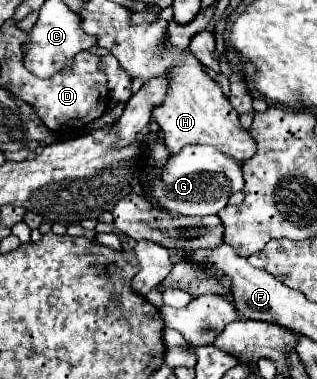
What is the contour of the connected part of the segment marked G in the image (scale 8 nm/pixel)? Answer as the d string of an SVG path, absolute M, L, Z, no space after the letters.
M198 144L184 146L178 154L174 154L168 160L168 170L164 170L160 178L162 182L156 184L156 190L152 190L152 194L160 198L160 206L182 216L218 214L228 204L228 198L244 188L242 170L234 158L214 146Z

